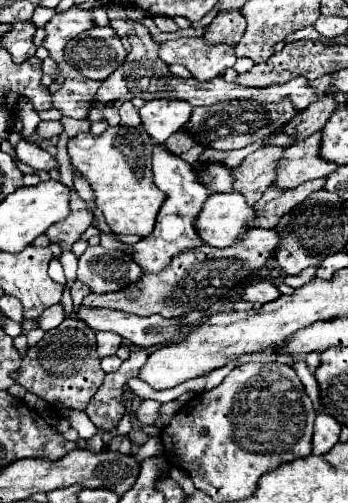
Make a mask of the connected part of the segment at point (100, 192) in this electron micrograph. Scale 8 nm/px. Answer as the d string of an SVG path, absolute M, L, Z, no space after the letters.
M115 126L115 128L107 128L101 136L93 136L91 132L87 132L87 134L77 134L75 138L71 138L71 140L69 140L67 148L69 148L69 156L71 156L73 166L75 166L81 174L85 174L85 178L89 180L89 184L91 184L91 188L93 188L93 192L95 192L97 208L103 212L103 216L105 216L105 220L107 220L107 224L109 224L111 232L115 232L115 234L137 234L137 236L143 236L143 238L145 238L145 236L149 236L149 234L151 234L151 230L153 230L153 226L155 226L155 218L157 218L159 208L161 208L161 206L163 206L163 202L165 202L165 194L155 186L155 182L153 182L153 174L151 174L151 168L149 168L151 138L149 138L149 136L145 136L145 134L139 134L139 132L129 134L129 130L133 130L133 128L127 128L127 126Z

